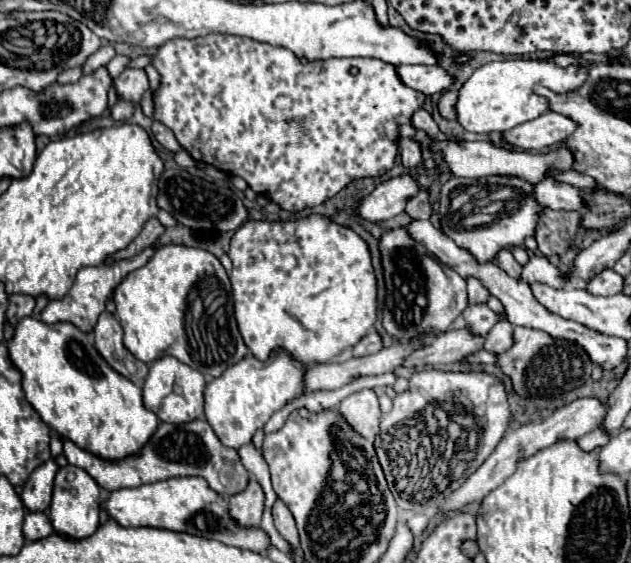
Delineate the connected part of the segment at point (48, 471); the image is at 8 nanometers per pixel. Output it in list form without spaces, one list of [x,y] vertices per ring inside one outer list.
[[[50,460],[42,464],[38,470],[34,470],[34,474],[28,478],[22,490],[22,502],[30,512],[48,512],[56,472],[58,472],[58,464]]]

